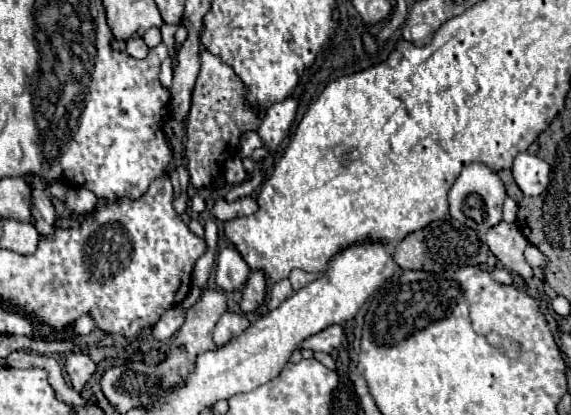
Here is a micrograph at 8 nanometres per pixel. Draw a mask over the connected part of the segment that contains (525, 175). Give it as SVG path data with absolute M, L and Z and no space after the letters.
M519 153L513 161L513 177L525 195L541 195L549 185L549 165L529 153Z

